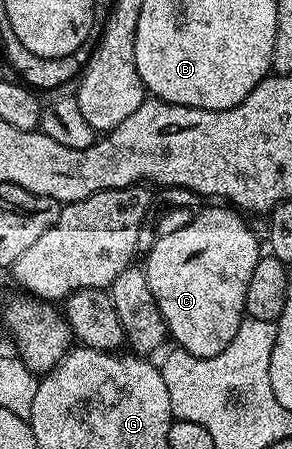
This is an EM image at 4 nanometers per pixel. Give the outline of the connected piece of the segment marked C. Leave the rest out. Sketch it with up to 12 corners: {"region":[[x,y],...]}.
{"region":[[197,211],[144,254],[169,337],[211,358],[246,312],[254,238]]}

